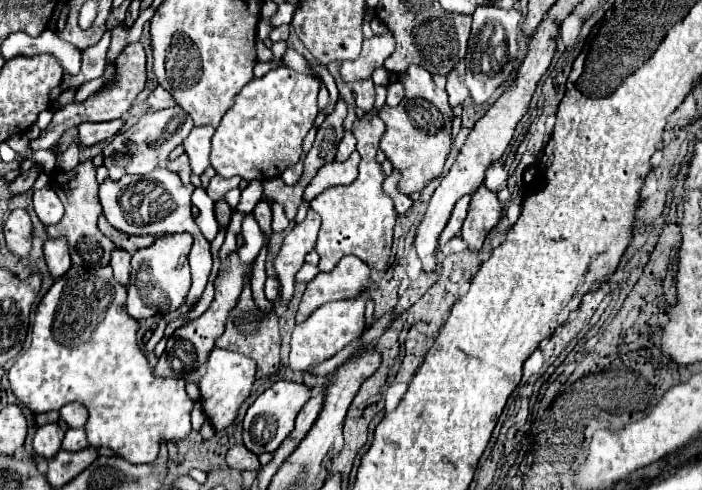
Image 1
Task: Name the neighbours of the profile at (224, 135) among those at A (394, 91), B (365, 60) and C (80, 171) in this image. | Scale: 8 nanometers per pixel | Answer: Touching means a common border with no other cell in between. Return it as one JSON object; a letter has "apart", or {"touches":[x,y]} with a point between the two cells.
{"A":"apart","B":"apart","C":"apart"}

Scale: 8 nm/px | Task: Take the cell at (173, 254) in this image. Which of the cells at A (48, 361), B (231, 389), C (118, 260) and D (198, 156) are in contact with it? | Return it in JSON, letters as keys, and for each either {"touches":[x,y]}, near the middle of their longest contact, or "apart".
{"A":{"touches":[126,307]},"B":"apart","C":{"touches":[130,269]},"D":"apart"}

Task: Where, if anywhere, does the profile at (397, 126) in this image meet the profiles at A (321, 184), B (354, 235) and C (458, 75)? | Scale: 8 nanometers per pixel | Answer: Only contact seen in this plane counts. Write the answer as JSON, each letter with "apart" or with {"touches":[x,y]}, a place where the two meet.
{"A":"apart","B":{"touches":[384,124]},"C":{"touches":[448,98]}}

